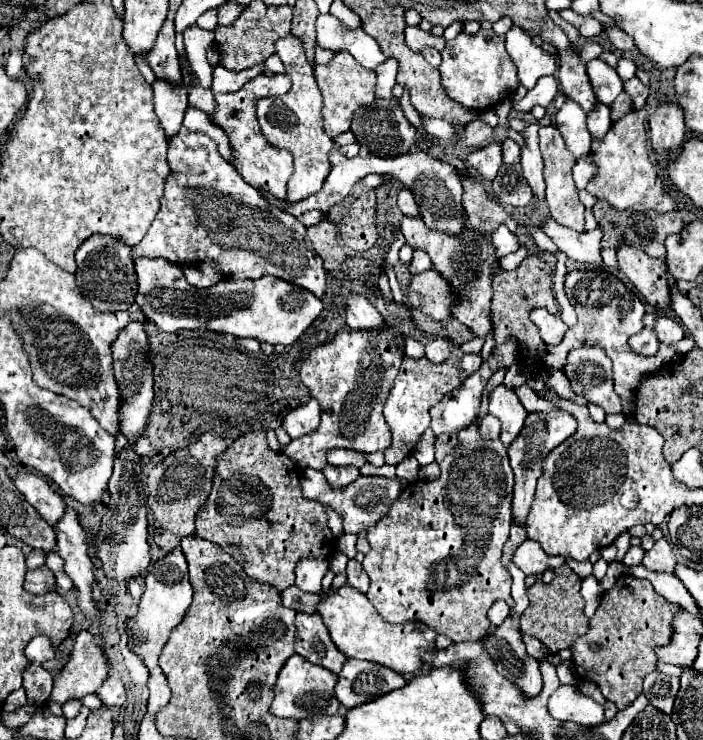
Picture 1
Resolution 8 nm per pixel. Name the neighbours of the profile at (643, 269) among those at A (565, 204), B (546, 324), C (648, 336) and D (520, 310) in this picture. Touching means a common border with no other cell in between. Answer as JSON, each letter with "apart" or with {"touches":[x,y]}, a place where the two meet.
{"A":"apart","B":"apart","C":"apart","D":"apart"}

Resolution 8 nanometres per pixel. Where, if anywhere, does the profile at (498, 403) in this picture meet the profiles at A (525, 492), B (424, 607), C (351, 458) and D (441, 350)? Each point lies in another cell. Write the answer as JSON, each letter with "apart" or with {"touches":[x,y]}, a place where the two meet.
{"A":{"touches":[519,431]},"B":{"touches":[503,443]},"C":"apart","D":"apart"}

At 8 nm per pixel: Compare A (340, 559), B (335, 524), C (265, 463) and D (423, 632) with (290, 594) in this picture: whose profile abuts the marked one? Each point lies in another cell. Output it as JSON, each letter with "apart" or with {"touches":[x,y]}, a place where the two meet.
{"A":"apart","B":"apart","C":{"touches":[287,587]},"D":{"touches":[317,602]}}

